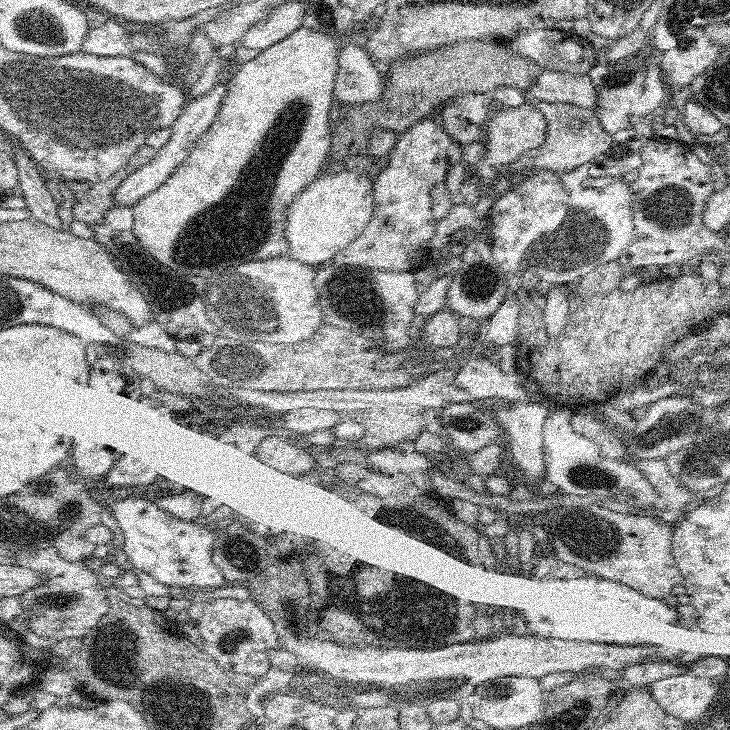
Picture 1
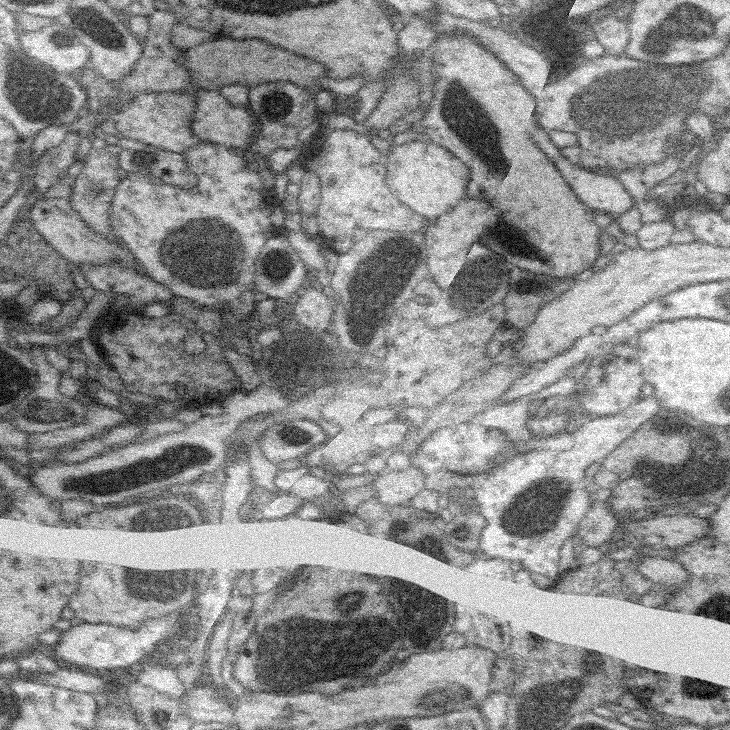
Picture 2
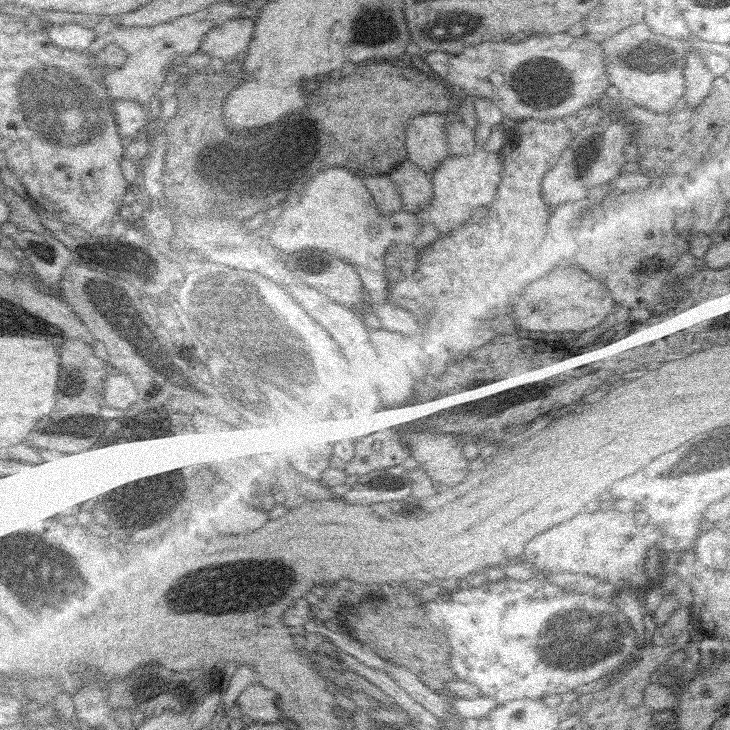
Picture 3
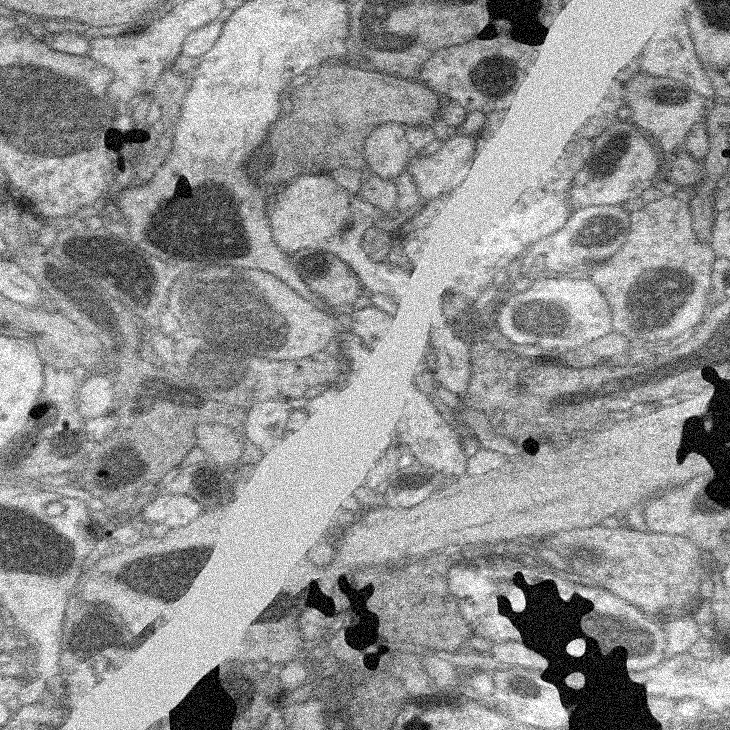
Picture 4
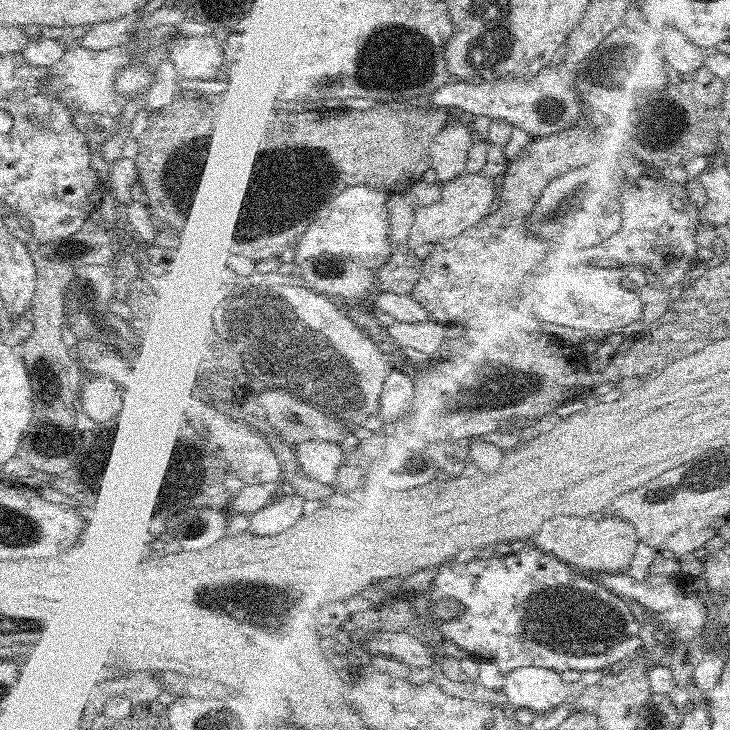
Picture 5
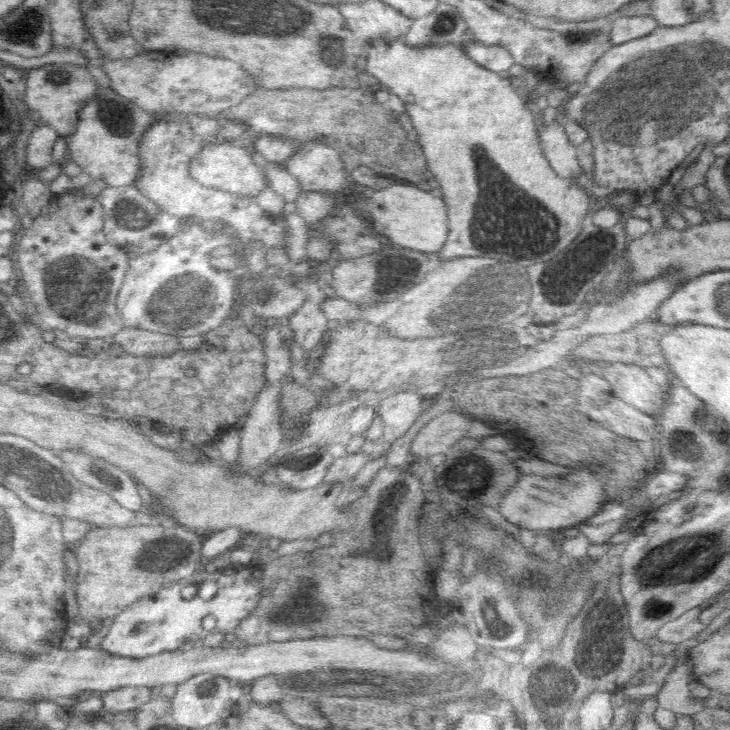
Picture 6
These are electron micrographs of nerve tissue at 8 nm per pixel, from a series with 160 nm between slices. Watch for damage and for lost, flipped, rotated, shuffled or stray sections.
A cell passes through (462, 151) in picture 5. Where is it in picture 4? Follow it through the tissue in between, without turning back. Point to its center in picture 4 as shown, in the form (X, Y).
(387, 153)

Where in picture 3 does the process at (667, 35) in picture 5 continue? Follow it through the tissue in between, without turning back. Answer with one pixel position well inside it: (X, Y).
(699, 84)

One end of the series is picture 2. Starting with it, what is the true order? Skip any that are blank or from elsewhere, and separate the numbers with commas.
2, 1, 6, 4, 3, 5

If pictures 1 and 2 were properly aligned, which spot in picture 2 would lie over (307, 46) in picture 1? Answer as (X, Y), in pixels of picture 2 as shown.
(445, 31)

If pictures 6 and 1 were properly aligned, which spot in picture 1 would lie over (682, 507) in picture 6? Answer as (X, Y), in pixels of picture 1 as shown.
(72, 552)

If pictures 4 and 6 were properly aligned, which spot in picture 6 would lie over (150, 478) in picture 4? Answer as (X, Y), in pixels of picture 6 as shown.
(563, 469)

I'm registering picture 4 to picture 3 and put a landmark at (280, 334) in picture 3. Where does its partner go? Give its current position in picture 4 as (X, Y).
(270, 323)

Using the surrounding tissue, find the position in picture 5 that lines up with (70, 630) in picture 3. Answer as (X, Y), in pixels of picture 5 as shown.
(27, 586)

